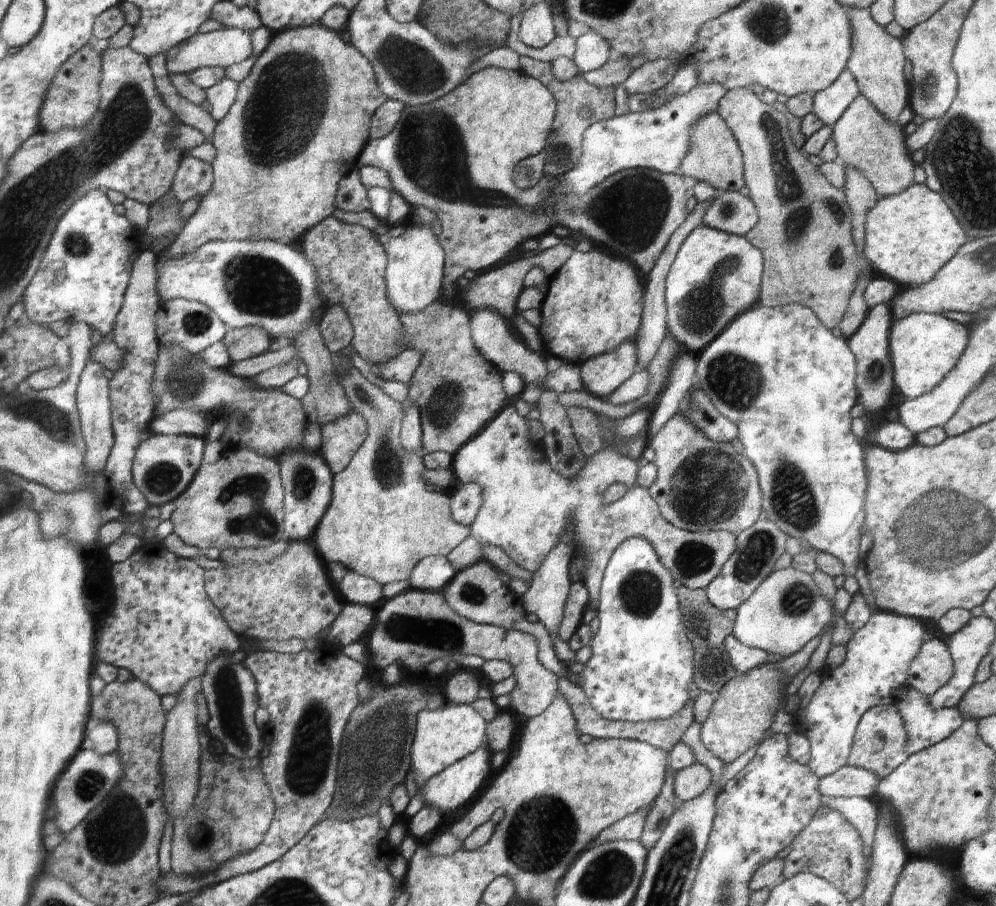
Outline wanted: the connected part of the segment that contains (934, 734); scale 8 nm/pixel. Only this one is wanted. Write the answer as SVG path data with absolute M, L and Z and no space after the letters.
M907 688L897 701L908 732L908 755L942 742L963 726L963 713L958 707L936 710L930 706L928 698L915 688Z

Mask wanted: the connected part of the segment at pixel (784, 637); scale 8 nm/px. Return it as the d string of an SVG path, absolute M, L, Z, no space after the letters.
M788 567L772 572L772 580L763 580L764 588L744 604L744 608L738 607L735 611L738 618L735 619L734 634L736 638L750 648L758 648L773 656L788 657L794 652L798 652L808 640L818 636L832 620L833 602L826 600L818 588L818 584L812 580L810 574L804 571Z

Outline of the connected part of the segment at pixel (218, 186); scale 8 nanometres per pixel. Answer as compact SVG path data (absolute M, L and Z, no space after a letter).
M314 22L310 26L300 28L288 28L271 36L268 46L260 56L256 57L256 62L250 70L250 74L240 82L238 100L230 114L218 123L218 132L212 142L218 150L218 158L214 162L215 183L212 192L201 202L198 212L187 222L180 236L172 244L174 256L186 256L190 252L196 252L200 246L208 244L210 240L258 240L268 239L280 242L280 244L296 244L312 226L322 223L322 218L330 217L336 208L336 192L338 192L338 182L354 168L356 156L364 148L364 144L370 139L371 120L375 112L387 100L383 91L379 88L379 83L375 79L375 69L372 68L371 61L367 59L348 41L345 35L326 28L322 22Z

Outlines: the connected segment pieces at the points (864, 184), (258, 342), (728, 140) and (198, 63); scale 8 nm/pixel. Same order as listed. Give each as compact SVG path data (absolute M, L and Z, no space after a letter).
M844 165L846 168L846 184L844 194L847 196L848 206L852 211L852 224L854 225L856 248L859 248L860 256L863 255L866 214L878 202L878 195L872 183L860 174L856 168Z
M258 326L230 328L224 342L226 342L228 350L230 350L234 363L262 355L262 352L268 350L268 346L270 346L268 332L264 328L258 328Z
M710 112L704 116L692 130L690 138L690 154L682 160L676 168L676 174L688 176L696 182L708 182L717 192L739 191L746 184L746 170L744 169L742 149L735 133L728 128L727 121L717 112Z
M226 27L206 34L196 34L190 40L172 48L168 53L168 68L171 74L192 74L202 67L222 66L226 69L240 64L243 60L253 57L254 50L248 32L238 27Z

